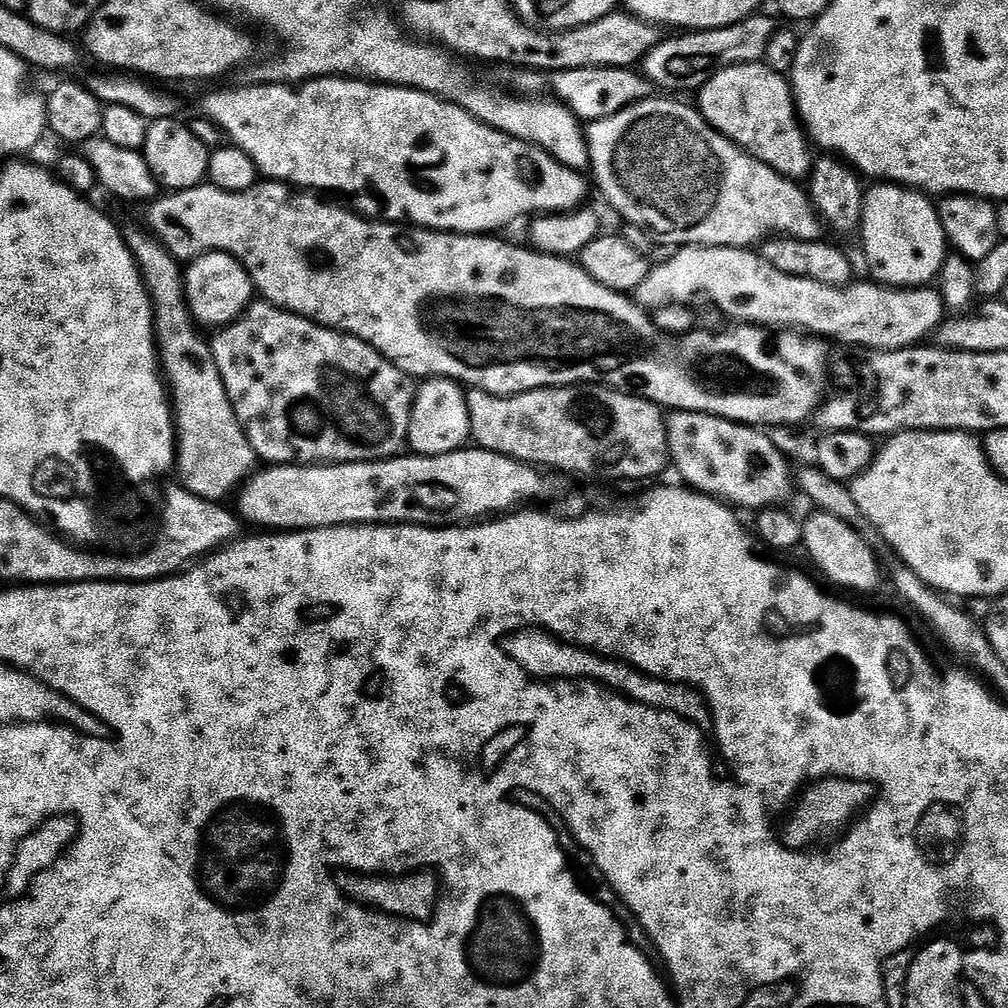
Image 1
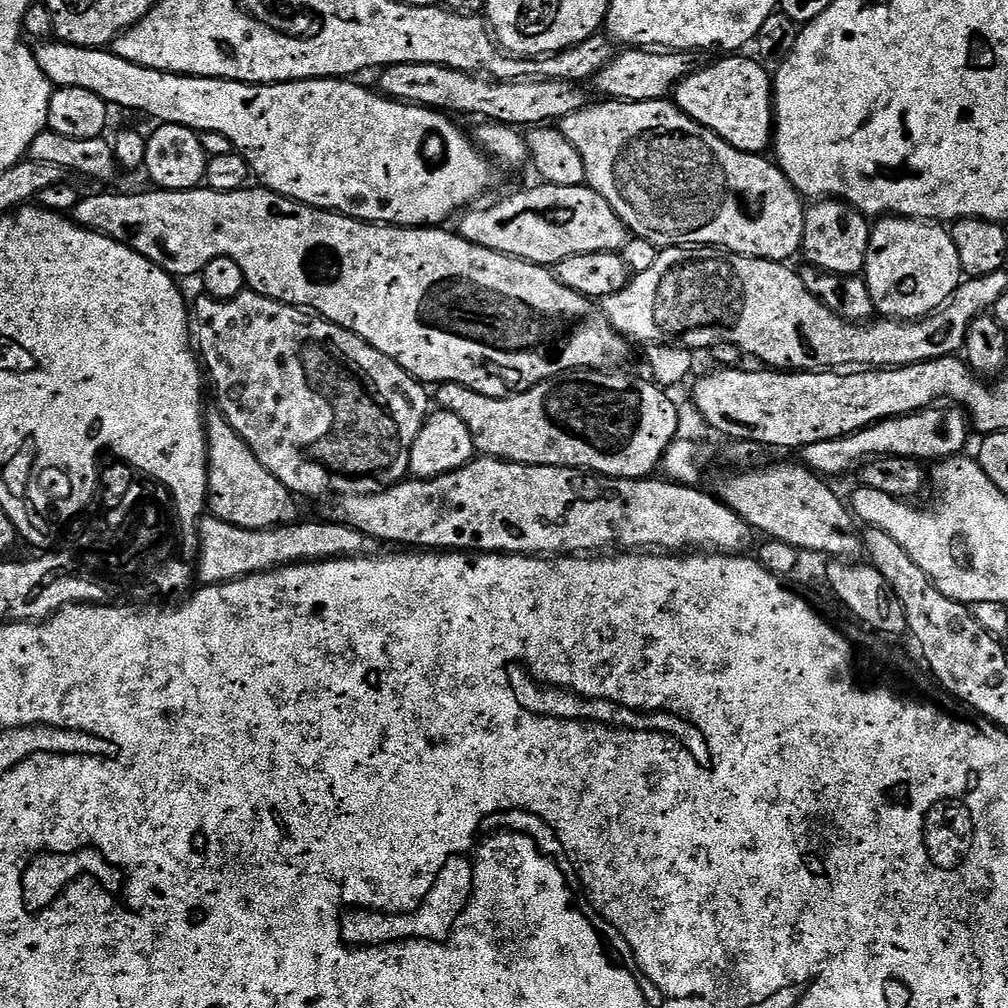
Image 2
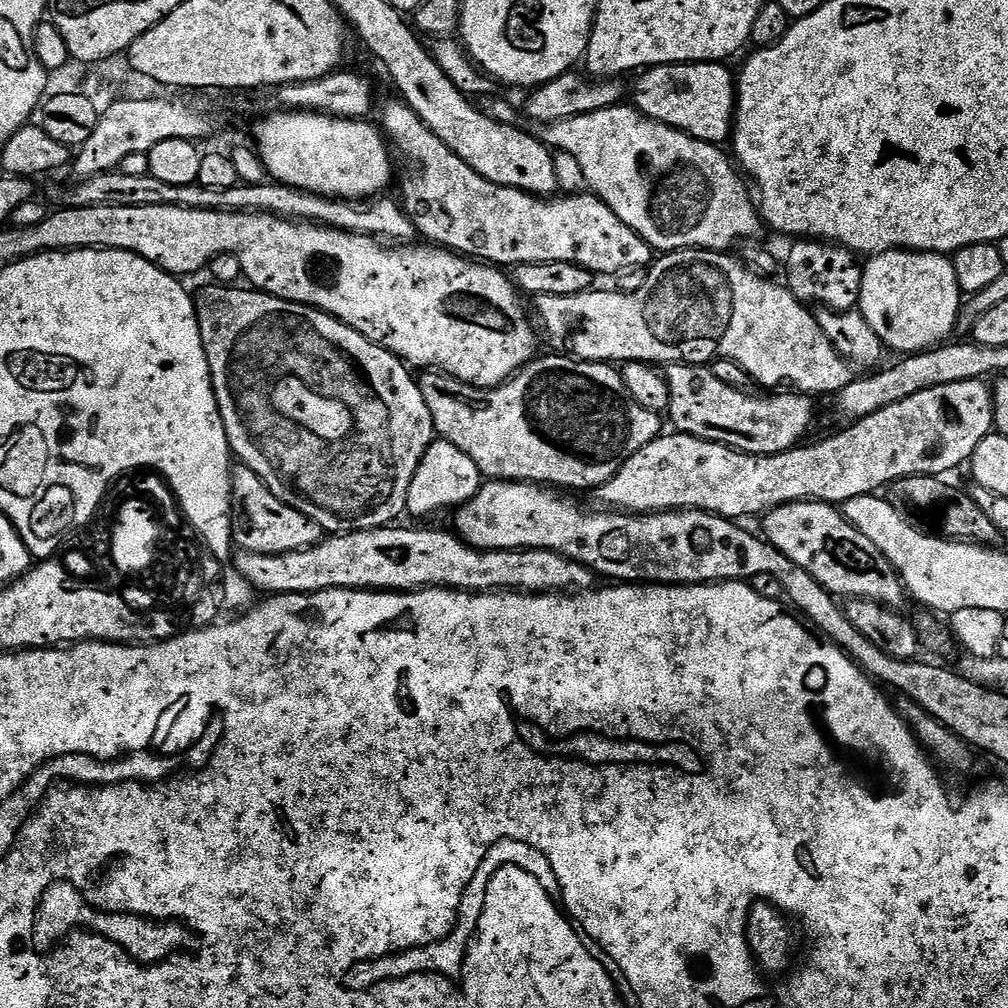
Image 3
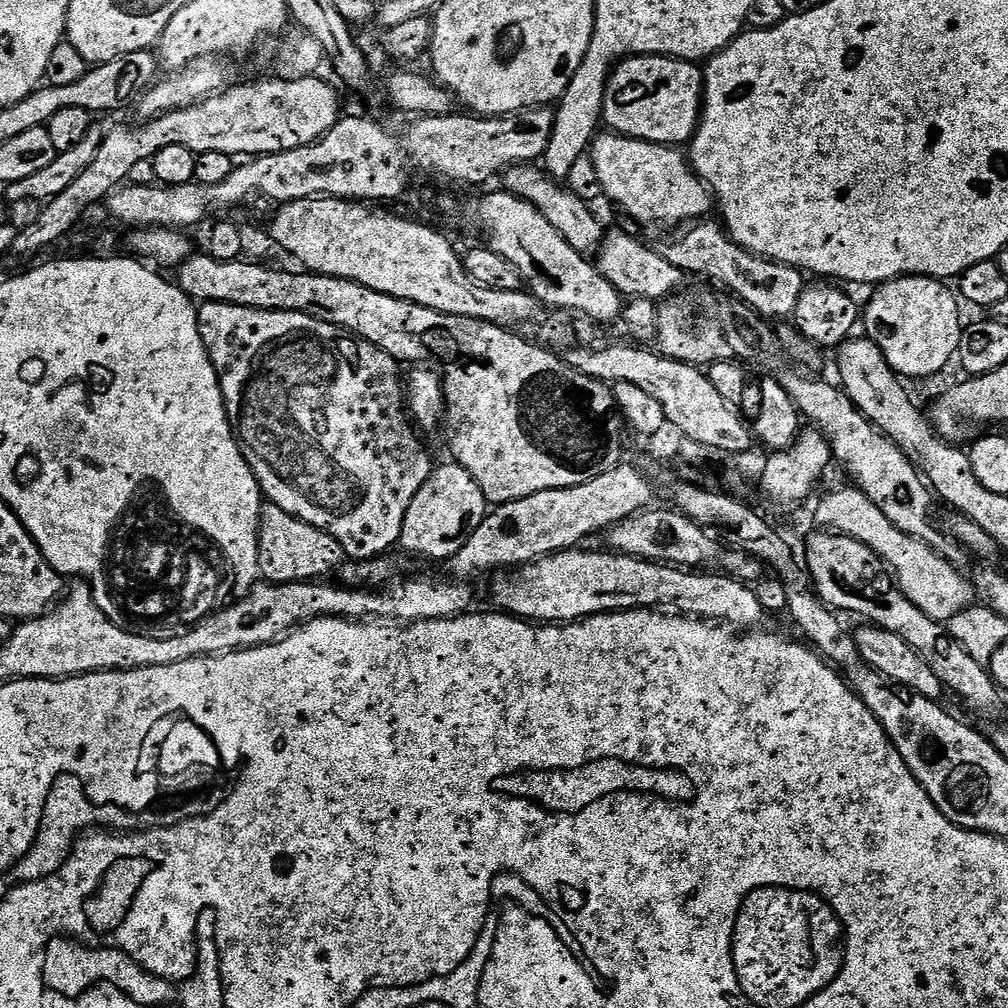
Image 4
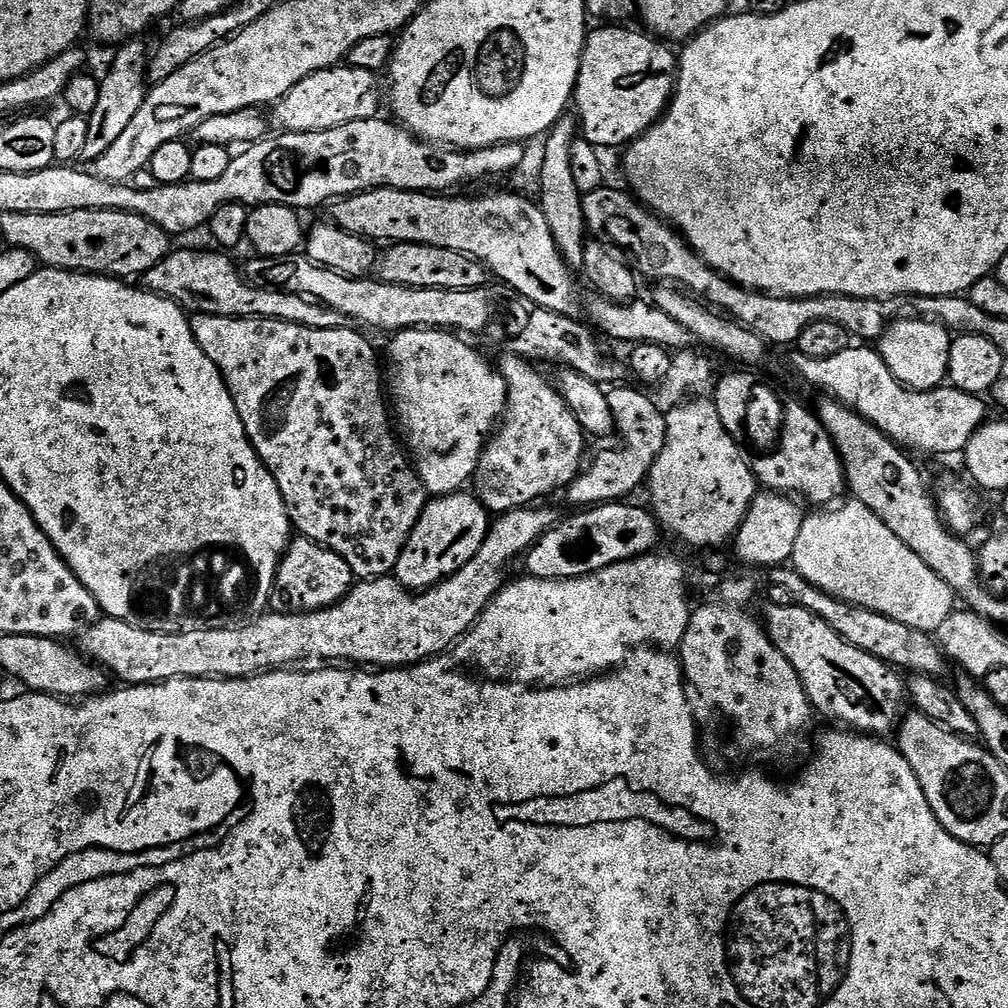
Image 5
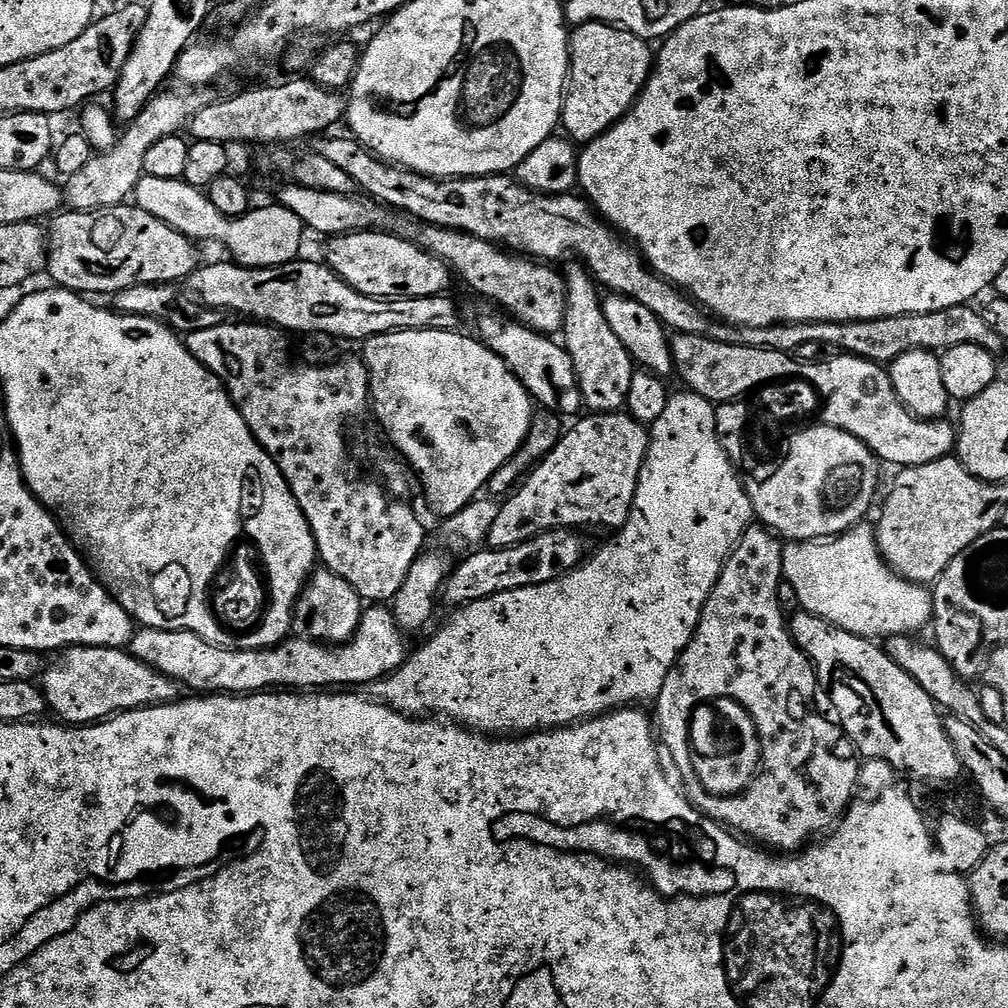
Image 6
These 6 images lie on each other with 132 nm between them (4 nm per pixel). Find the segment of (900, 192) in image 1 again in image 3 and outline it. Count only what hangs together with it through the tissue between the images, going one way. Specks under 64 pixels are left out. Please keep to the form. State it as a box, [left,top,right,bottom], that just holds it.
[858,250,962,354]

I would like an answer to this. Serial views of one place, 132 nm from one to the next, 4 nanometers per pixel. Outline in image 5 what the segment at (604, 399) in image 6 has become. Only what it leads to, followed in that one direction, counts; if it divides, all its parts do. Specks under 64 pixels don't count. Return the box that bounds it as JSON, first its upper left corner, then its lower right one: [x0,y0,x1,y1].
[538,115,586,270]

